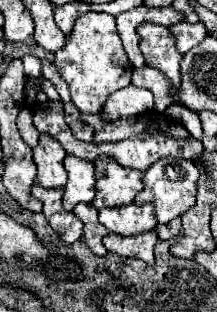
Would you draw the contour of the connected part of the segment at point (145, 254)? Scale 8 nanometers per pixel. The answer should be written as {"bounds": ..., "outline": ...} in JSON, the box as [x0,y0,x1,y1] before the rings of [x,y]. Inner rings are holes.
{"bounds":[103,230,157,266],"outline":[[[155,230],[135,234],[135,236],[121,236],[121,234],[107,234],[103,238],[103,244],[109,252],[115,252],[125,258],[139,258],[145,260],[149,266],[155,262],[153,248],[157,244]]]}

